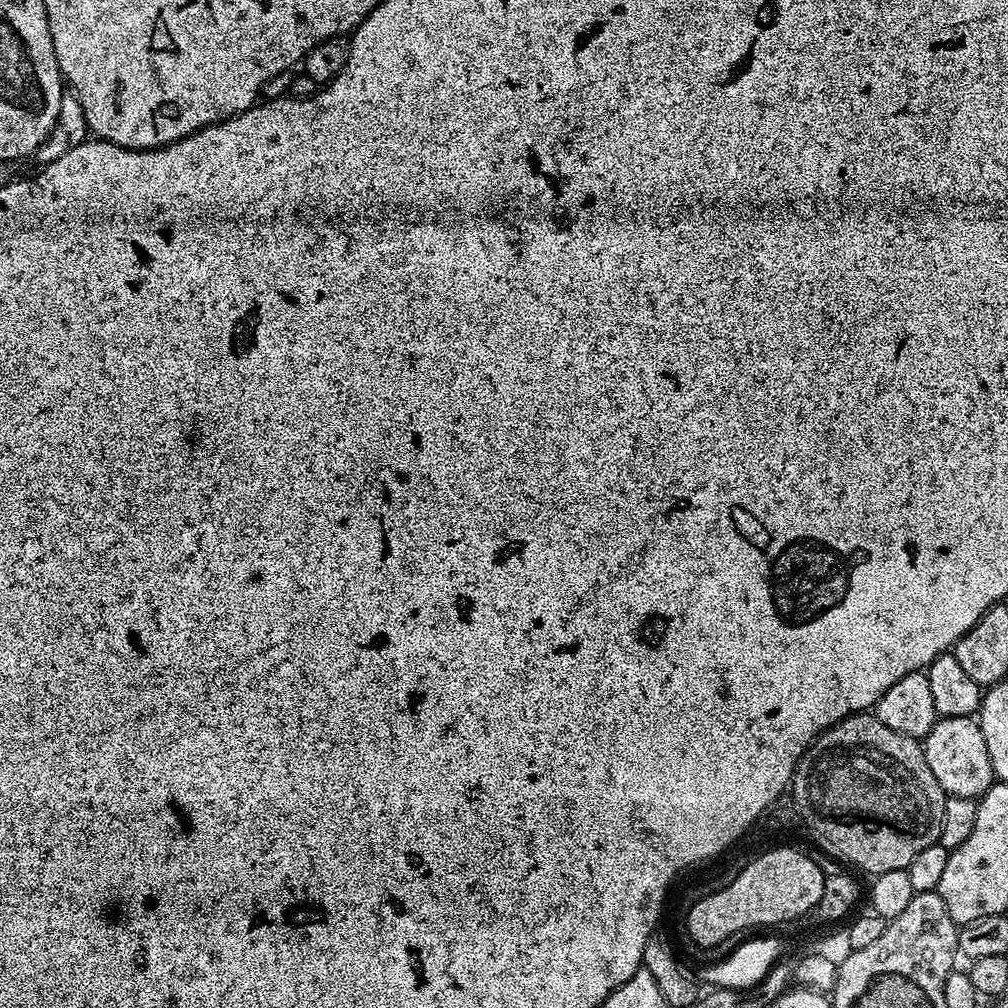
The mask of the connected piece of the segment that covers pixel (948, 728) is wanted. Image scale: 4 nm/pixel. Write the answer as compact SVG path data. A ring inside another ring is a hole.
M945 716L937 719L922 743L926 763L930 765L934 778L938 778L938 786L942 786L948 796L976 800L994 783L990 754L986 754L986 738L982 738L979 719L970 716Z

